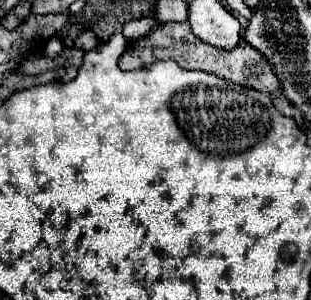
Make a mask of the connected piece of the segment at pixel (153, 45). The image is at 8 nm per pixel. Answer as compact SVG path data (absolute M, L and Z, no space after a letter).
M173 21L171 23L161 23L149 35L145 35L145 37L141 37L141 39L127 45L125 53L119 59L119 67L123 71L133 71L133 69L149 67L151 63L155 63L159 59L173 59L175 63L181 65L181 69L213 73L217 77L239 83L243 87L251 87L251 89L267 93L267 95L271 95L271 93L281 95L279 79L275 77L269 61L263 55L259 55L259 51L253 45L249 45L245 41L245 37L239 39L239 45L235 49L215 49L213 45L207 45L205 41L199 41L199 37L195 37L195 33L191 33L189 21L185 21L185 23L173 23Z

